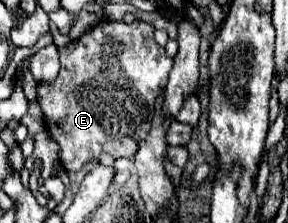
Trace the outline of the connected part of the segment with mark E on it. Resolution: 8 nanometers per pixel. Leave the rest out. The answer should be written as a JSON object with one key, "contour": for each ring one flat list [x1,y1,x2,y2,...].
{"contour":[[99,19,89,31,85,31,77,43,69,43,65,47,59,47,59,63,61,63,61,69,59,69,59,75,53,83,39,83,37,85,37,103,45,115,45,129,49,133,49,137,53,141,57,141,59,145,59,161,63,165,65,171,81,171,83,165,87,165,89,161,95,161,97,155,101,151,107,151,111,157,133,157,135,151,137,151,137,143,147,135,147,131,151,129,151,111,153,111,153,103,155,99,159,97,159,93,165,89,167,85,167,75,173,67,173,59,165,53,163,47,159,47,153,39,153,25,141,21,141,19,135,19,133,23,123,23,123,21,109,21,109,19]]}

